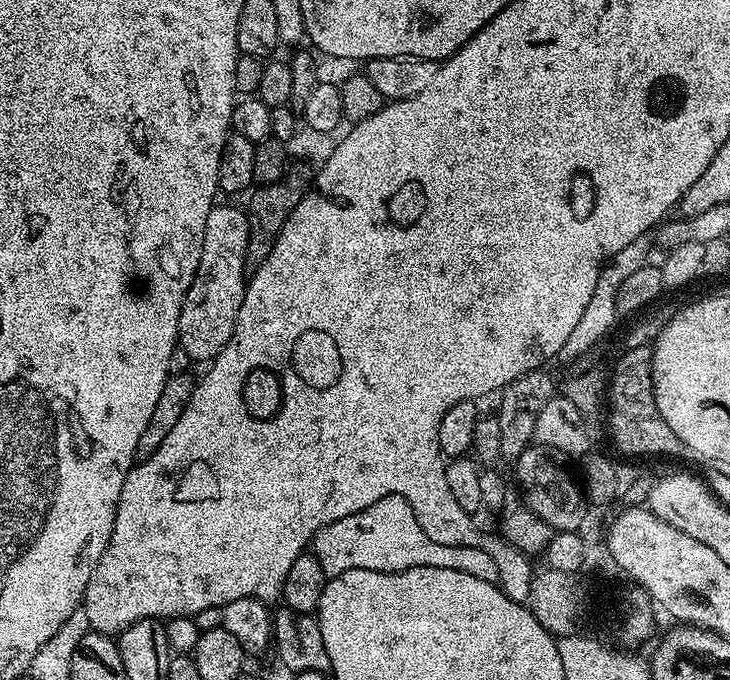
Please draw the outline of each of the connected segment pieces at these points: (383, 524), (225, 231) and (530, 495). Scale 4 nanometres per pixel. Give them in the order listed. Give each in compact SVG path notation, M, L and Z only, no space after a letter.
M387 496L374 506L366 506L366 510L358 510L358 514L350 514L346 518L338 518L330 526L320 529L314 537L314 555L322 562L325 576L331 578L346 570L374 570L375 572L401 572L407 568L425 568L434 566L442 570L458 570L462 574L470 574L473 578L482 578L482 582L496 584L499 578L498 567L490 555L483 550L463 548L462 546L442 546L422 530L420 519L414 514L410 502L401 496Z
M222 204L212 207L210 218L206 218L202 258L178 318L178 346L190 354L193 362L215 360L222 346L230 342L246 287L244 259L248 253L248 213L243 207Z
M529 446L522 450L522 454L514 461L515 483L524 504L534 510L542 522L549 524L556 532L580 532L590 511L588 497L584 495L581 481L577 477L575 480L571 470L563 468L555 459L559 460L551 451L539 446Z

